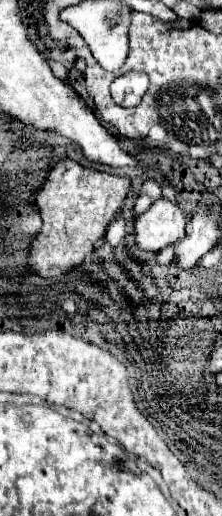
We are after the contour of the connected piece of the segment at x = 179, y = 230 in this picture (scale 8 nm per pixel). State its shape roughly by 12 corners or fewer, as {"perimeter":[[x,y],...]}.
{"perimeter":[[158,198],[136,218],[136,242],[160,252],[184,238],[176,200]]}

